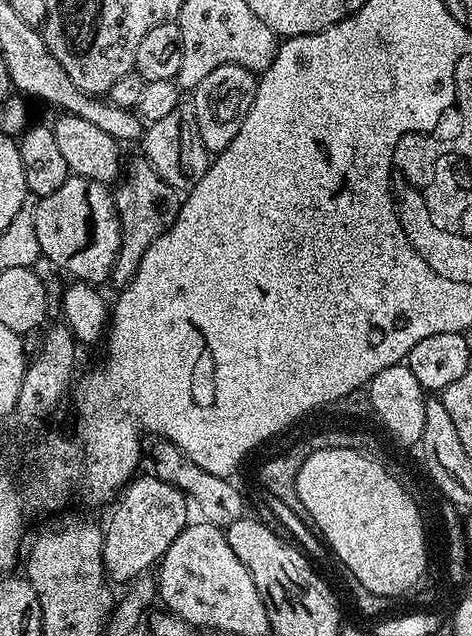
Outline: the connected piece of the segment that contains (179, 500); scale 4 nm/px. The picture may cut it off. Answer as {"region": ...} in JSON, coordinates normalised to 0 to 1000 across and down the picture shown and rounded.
{"region":[[[288,748],[258,770],[258,781],[250,783],[250,794],[218,832],[222,903],[242,918],[265,920],[305,906],[322,887],[326,890],[347,876],[354,860],[400,824],[405,800],[394,778],[333,748],[299,748]]]}

